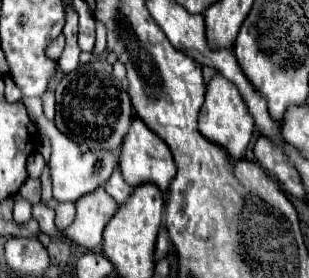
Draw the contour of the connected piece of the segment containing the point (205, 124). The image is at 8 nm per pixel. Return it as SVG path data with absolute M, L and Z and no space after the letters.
M220 74L214 76L212 82L206 86L206 100L204 100L202 110L200 110L198 128L200 128L200 134L208 142L222 146L228 152L230 160L236 162L236 160L244 158L244 152L246 152L248 142L252 138L252 132L254 132L254 120L248 114L248 108L246 108L244 100L242 100L238 88L234 88L234 84L228 82Z

